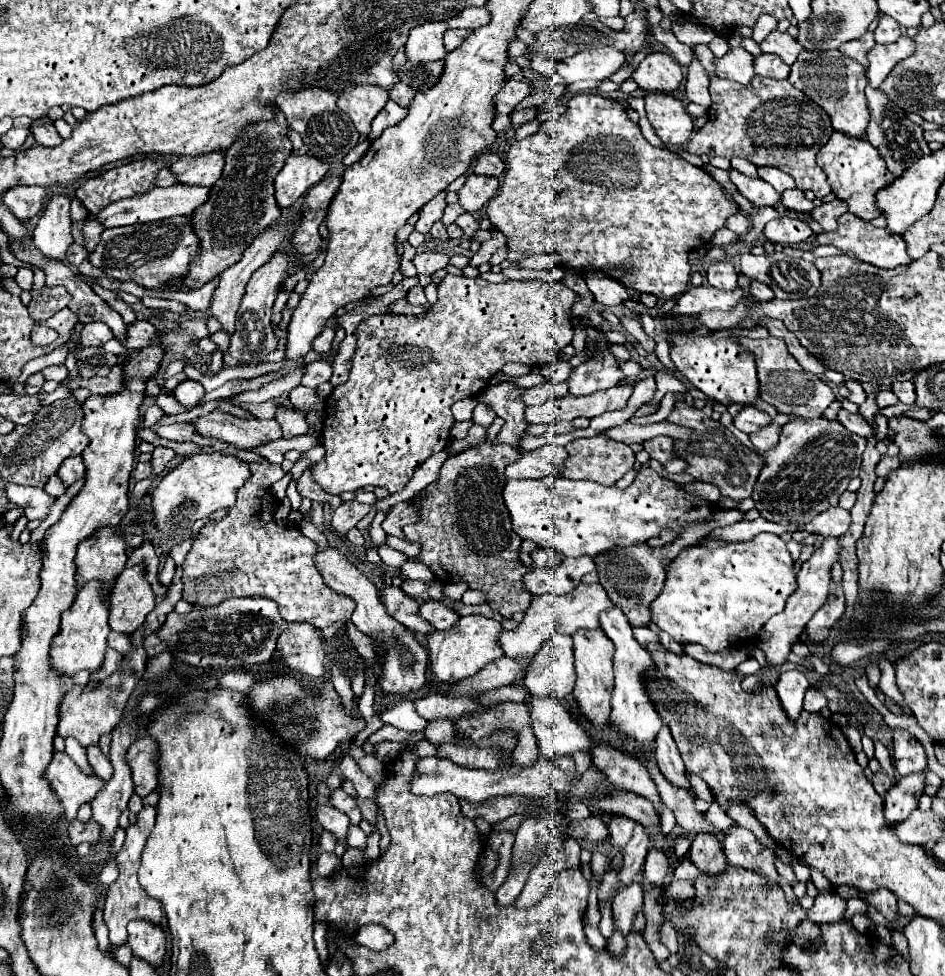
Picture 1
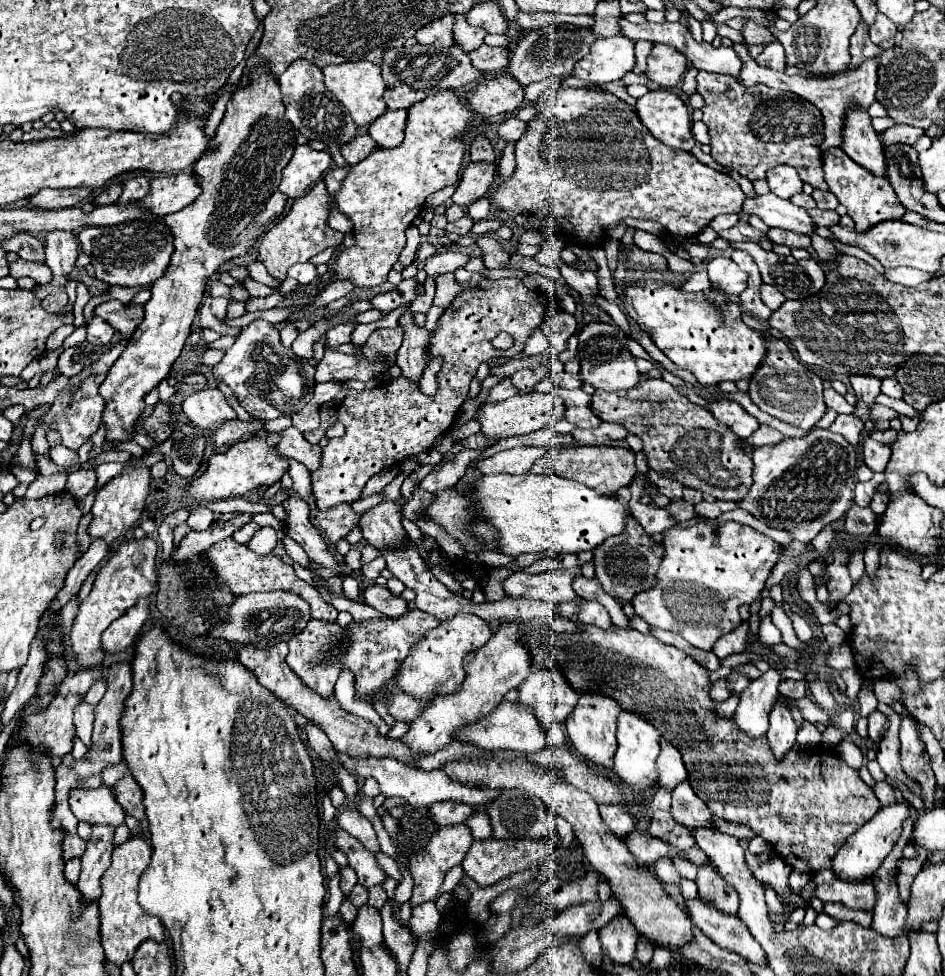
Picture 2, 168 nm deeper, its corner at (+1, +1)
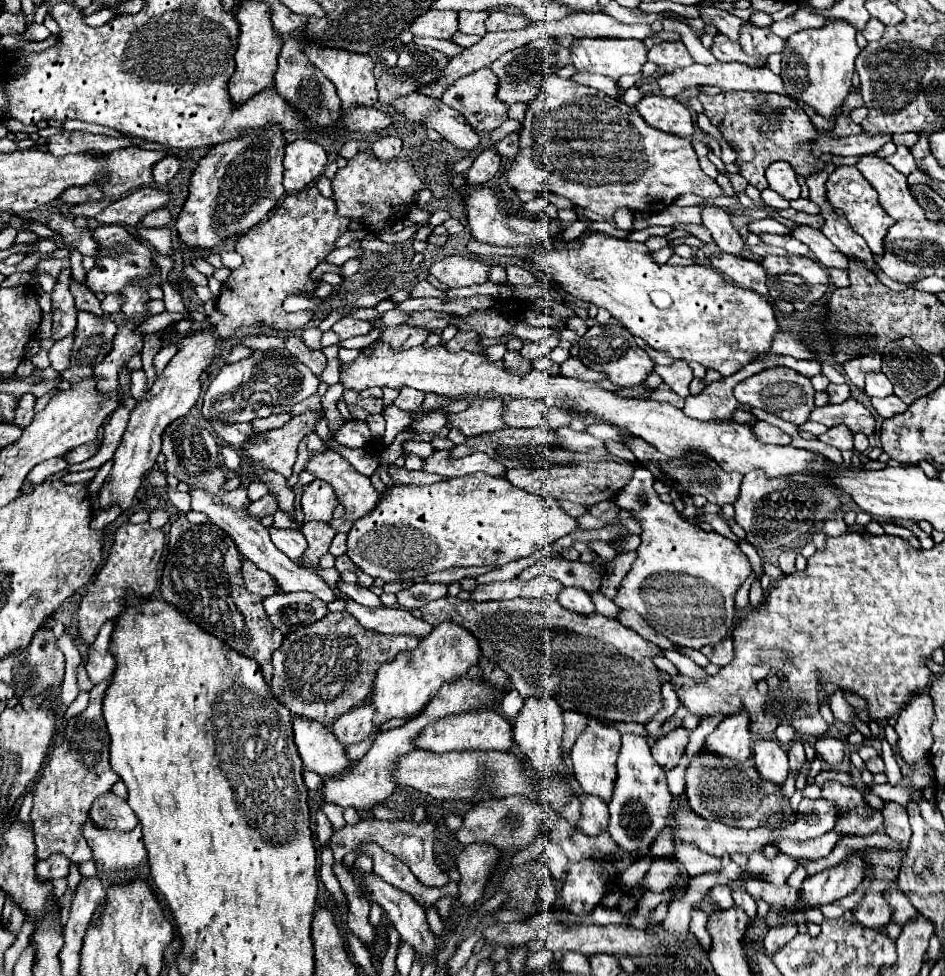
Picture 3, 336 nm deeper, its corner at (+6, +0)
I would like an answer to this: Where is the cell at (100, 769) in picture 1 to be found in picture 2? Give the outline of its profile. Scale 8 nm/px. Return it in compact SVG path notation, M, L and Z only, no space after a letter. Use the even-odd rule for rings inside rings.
M82 702L74 712L74 724L78 730L78 738L86 744L86 748L92 748L92 724L94 724L94 706L88 702Z

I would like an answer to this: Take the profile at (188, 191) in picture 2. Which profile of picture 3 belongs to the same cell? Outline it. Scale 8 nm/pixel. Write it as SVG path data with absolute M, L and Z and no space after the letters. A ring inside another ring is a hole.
M143 187L113 201L109 207L105 207L101 213L95 215L95 221L99 221L99 225L115 223L115 225L137 227L137 223L143 221L147 213L161 209L167 203L167 199L169 199L167 191L157 187Z

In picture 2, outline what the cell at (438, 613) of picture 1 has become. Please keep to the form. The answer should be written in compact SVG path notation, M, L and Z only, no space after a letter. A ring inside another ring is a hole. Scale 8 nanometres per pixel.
M418 608L406 612L396 620L360 620L348 624L346 628L332 622L310 620L302 632L288 640L290 652L286 662L298 674L298 678L308 684L308 688L322 696L334 692L332 688L342 666L350 668L356 674L356 692L370 694L398 672L400 664L408 656L408 650L412 650L414 644L418 644L426 636L426 632L436 626L440 626L440 620L428 616L426 612L420 612Z

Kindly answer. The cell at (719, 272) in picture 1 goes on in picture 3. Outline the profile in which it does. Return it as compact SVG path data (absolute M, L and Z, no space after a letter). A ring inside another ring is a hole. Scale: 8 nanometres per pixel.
M717 251L711 255L711 267L719 271L723 277L727 277L731 283L751 289L759 295L767 295L767 271L761 263Z

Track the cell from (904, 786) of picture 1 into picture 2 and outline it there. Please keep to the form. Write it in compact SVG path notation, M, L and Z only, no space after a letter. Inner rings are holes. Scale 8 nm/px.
M900 798L896 800L892 806L882 806L878 810L878 814L868 822L864 824L864 828L860 828L856 834L852 834L844 844L842 848L836 852L834 856L834 874L840 878L840 880L848 880L848 882L860 882L868 876L872 876L878 866L882 864L882 860L890 854L890 850L894 848L896 840L900 838L902 834L902 824L904 820L908 820L912 816L912 806L908 800Z

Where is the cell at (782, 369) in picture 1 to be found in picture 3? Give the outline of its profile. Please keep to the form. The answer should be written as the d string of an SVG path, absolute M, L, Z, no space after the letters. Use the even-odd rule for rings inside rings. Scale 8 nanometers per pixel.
M773 367L773 369L765 369L757 375L747 377L745 381L741 381L735 387L735 397L739 403L745 403L749 407L761 409L761 411L771 413L775 417L781 417L793 425L803 425L815 407L813 405L815 391L811 387L811 381L789 367Z

